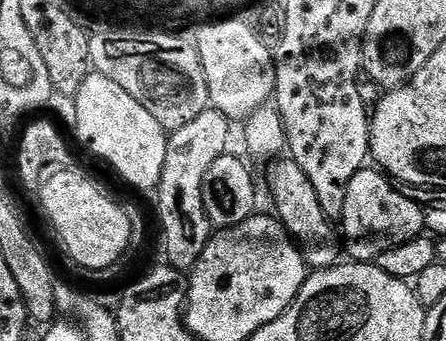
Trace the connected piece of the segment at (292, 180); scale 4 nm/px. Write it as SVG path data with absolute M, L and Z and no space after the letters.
M290 158L276 159L271 166L267 180L271 183L272 194L275 195L274 215L287 229L292 240L298 243L308 269L331 268L334 264L340 263L341 240L337 235L336 225L327 219L325 210L321 210L321 201L318 200L309 178L305 178L305 170L301 170L301 166L297 166Z

